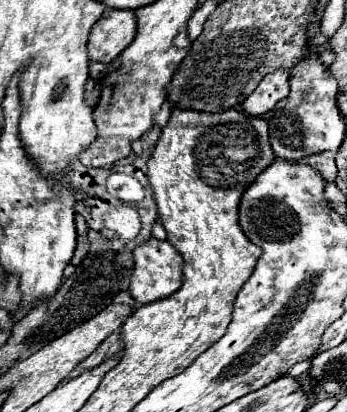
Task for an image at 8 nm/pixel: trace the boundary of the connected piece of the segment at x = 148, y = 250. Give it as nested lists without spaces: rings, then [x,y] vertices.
[[[149,239],[147,243],[139,245],[135,251],[135,271],[131,277],[131,287],[129,293],[131,297],[137,301],[137,305],[147,305],[159,299],[165,299],[169,295],[173,295],[175,291],[179,291],[181,287],[181,271],[183,271],[183,259],[181,255],[175,251],[175,247],[171,247],[169,241],[159,241],[159,239]]]

